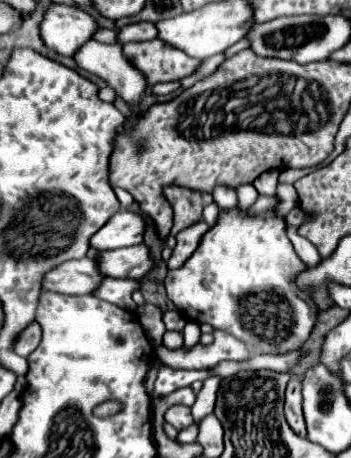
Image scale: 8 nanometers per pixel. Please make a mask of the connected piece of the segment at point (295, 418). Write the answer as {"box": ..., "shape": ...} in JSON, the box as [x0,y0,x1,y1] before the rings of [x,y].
{"box":[285,378,305,436],"shape":[[[291,378],[287,384],[285,416],[287,416],[289,426],[299,436],[305,436],[305,420],[303,420],[303,410],[301,410],[301,380],[299,378]]]}

